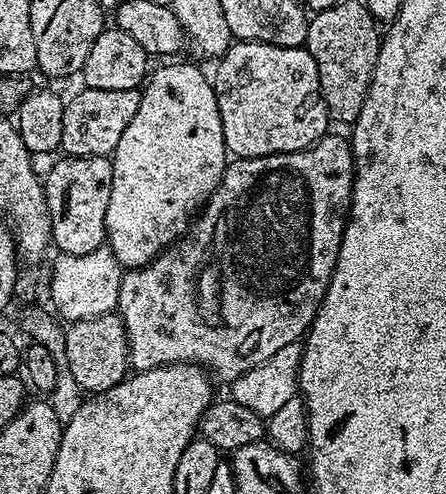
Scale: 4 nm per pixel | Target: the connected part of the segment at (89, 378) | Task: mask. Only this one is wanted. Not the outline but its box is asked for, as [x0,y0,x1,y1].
[63,312,130,394]

